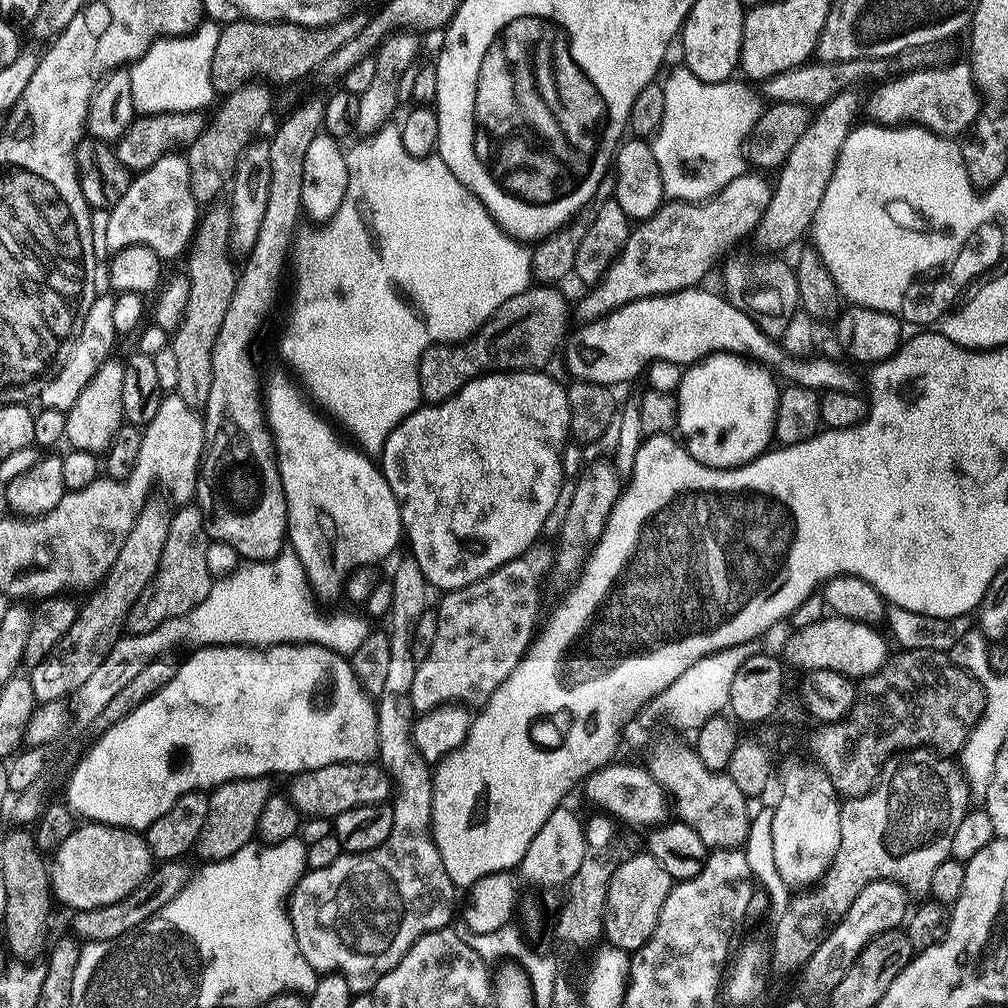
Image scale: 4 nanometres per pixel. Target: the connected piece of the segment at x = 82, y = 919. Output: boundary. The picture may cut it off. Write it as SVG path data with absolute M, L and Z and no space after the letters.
M180 862L161 863L159 866L153 867L152 871L148 873L148 877L133 892L126 894L126 898L122 898L118 902L110 902L110 906L82 908L73 911L71 913L73 933L71 932L71 935L77 941L93 944L94 942L110 942L110 938L118 938L122 934L134 930L134 926L155 916L158 909L166 906L166 902L170 902L170 898L174 898L174 894L178 894L178 890L182 890L182 886L190 875L189 869L184 869L182 865L183 863Z

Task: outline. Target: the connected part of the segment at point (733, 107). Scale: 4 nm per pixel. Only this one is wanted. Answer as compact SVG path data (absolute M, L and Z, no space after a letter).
M677 66L668 77L662 80L666 94L666 114L660 123L660 129L651 137L654 158L662 174L662 186L669 201L703 202L720 193L734 178L745 175L746 141L752 127L758 122L762 96L747 83L739 84L739 79L723 80L720 84L707 84L696 77L689 68Z

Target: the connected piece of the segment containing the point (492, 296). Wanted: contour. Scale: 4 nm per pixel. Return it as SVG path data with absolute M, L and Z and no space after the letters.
M395 123L385 124L373 136L356 143L360 144L354 145L352 149L349 147L346 152L348 185L343 202L326 222L316 226L313 232L301 231L295 241L296 285L292 288L292 309L288 312L284 333L280 336L280 356L284 359L285 366L289 368L287 371L297 381L300 379L308 387L307 395L309 397L312 395L329 412L327 415L345 433L349 432L347 435L355 447L365 454L379 454L384 451L386 438L390 438L392 431L411 412L415 412L417 408L421 407L418 366L425 350L431 344L464 342L473 335L477 328L481 328L492 317L496 307L509 300L514 294L529 287L533 283L532 253L515 236L509 236L507 232L503 232L496 225L494 218L486 210L486 206L482 206L480 199L469 188L462 186L462 182L458 182L458 178L454 178L454 174L450 174L446 162L442 162L439 155L410 158L410 154L406 154L406 146L402 146L400 130Z

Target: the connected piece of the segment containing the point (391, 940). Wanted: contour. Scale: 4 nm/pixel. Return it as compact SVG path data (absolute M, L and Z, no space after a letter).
M405 555L405 560L396 564L390 573L394 602L392 611L386 617L386 631L390 642L390 663L386 669L386 686L378 693L376 709L376 737L378 738L378 763L387 772L391 780L390 805L393 810L393 828L382 846L365 852L344 852L330 866L322 866L305 871L288 902L288 917L294 926L294 938L302 958L310 962L317 974L335 974L346 978L346 986L354 994L368 992L426 934L447 928L453 923L452 911L457 911L456 895L458 889L453 884L446 866L442 866L442 854L432 841L432 774L433 769L424 760L418 746L413 740L413 724L418 713L412 705L412 687L417 661L412 653L414 630L418 618L429 611L428 592L430 585L418 562L412 555Z

